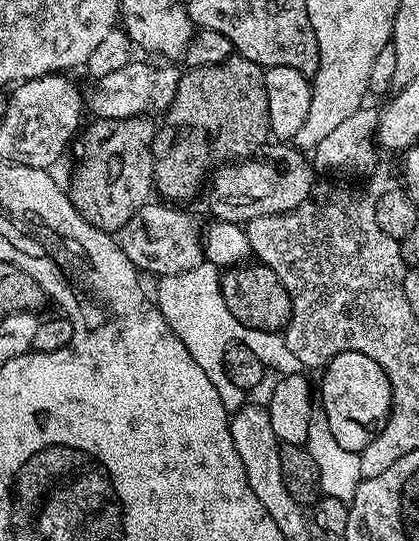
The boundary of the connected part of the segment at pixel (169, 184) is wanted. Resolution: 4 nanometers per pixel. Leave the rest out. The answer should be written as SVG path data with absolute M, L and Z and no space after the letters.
M233 54L229 60L222 62L218 66L202 66L201 68L189 68L181 75L178 82L178 90L172 99L172 105L169 106L168 111L163 113L162 119L164 120L155 129L154 135L150 141L152 145L152 179L154 181L154 188L157 193L160 192L165 201L180 202L176 200L188 200L196 191L205 187L206 181L209 179L211 173L215 172L217 168L246 160L250 156L256 155L269 143L270 133L268 127L270 126L270 110L266 107L266 82L264 81L264 69L259 64L250 62L244 56Z

